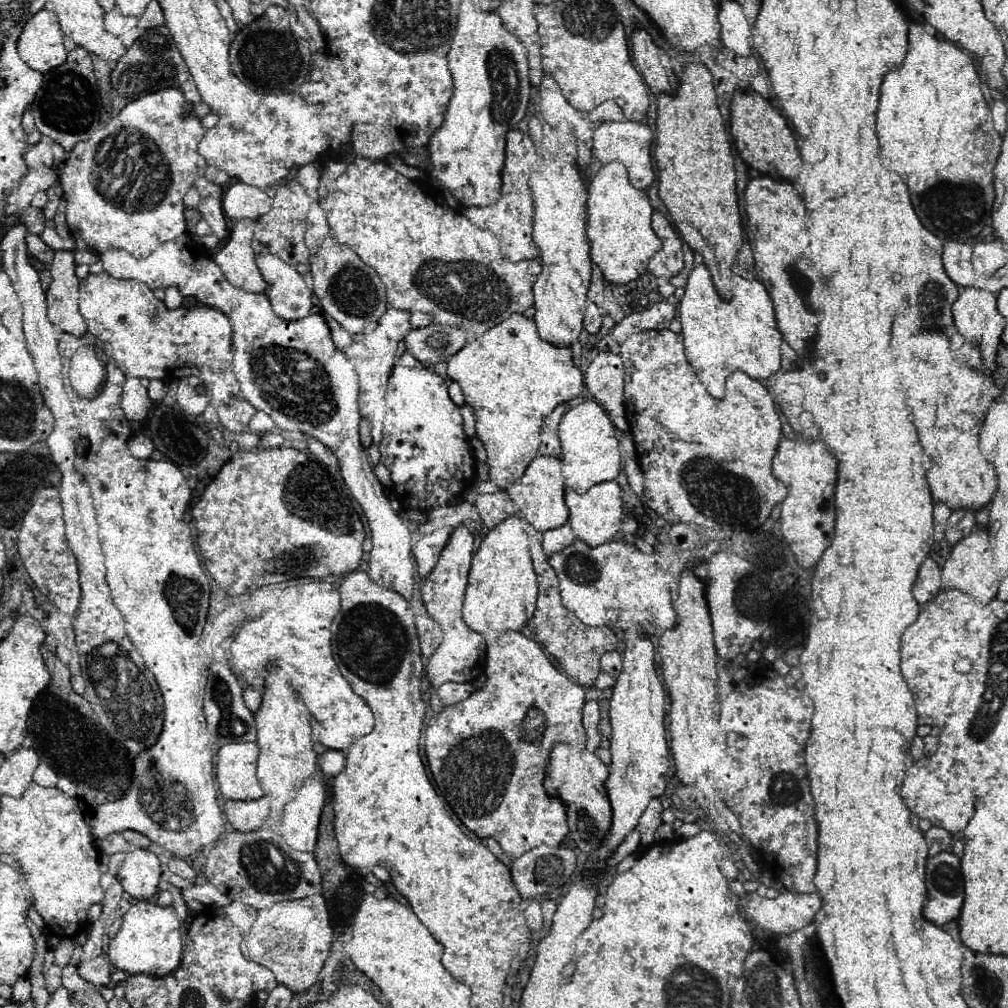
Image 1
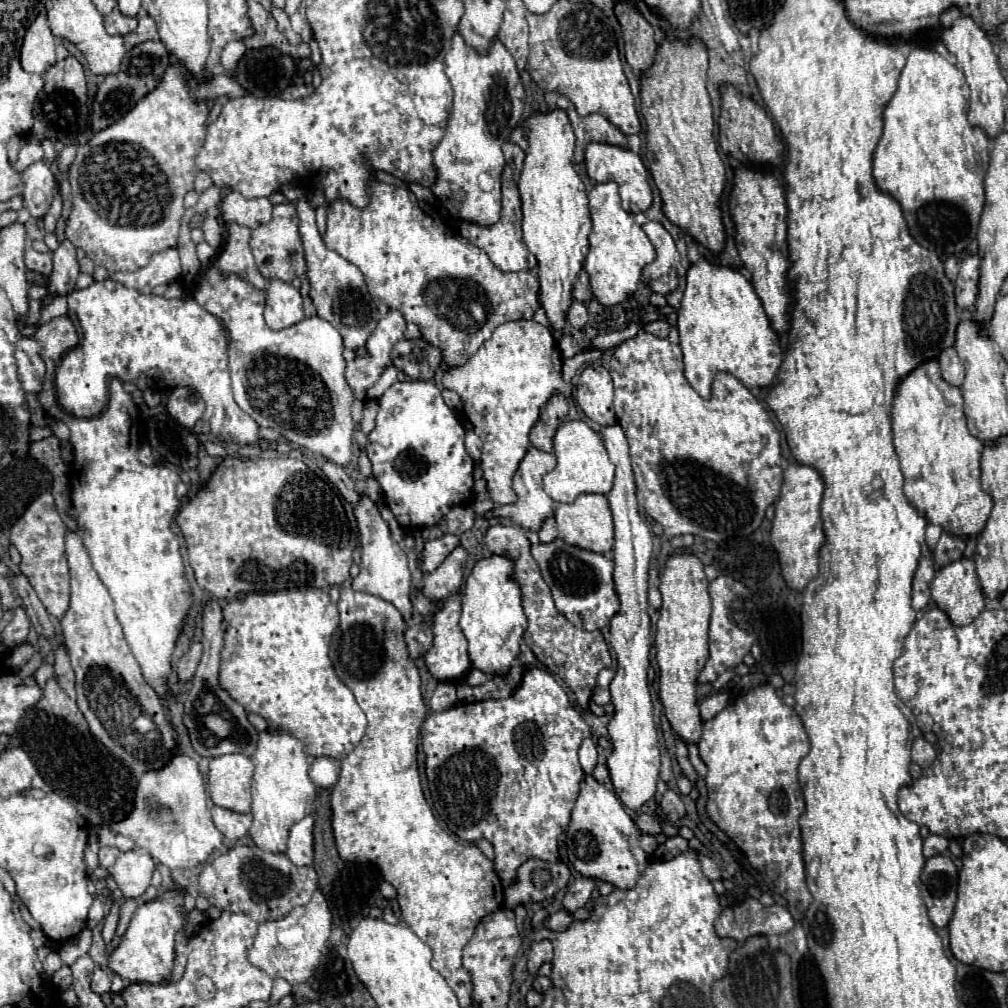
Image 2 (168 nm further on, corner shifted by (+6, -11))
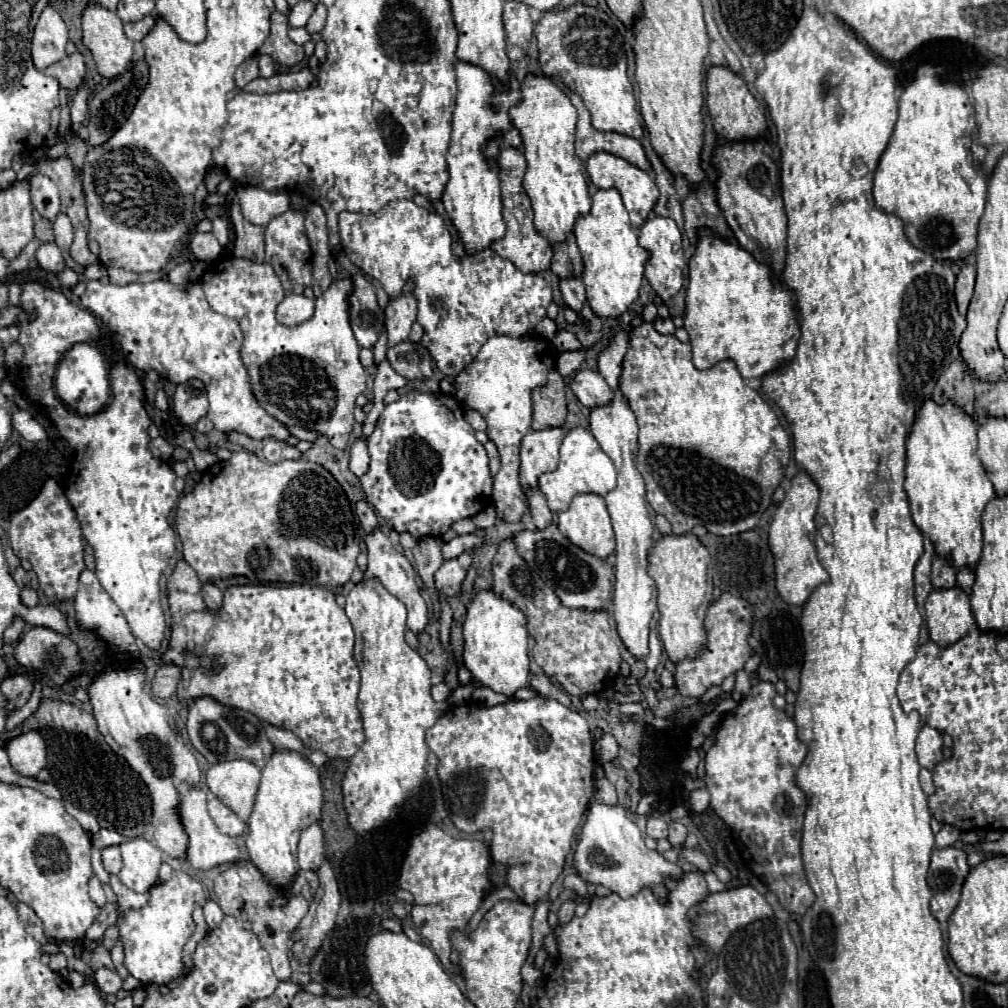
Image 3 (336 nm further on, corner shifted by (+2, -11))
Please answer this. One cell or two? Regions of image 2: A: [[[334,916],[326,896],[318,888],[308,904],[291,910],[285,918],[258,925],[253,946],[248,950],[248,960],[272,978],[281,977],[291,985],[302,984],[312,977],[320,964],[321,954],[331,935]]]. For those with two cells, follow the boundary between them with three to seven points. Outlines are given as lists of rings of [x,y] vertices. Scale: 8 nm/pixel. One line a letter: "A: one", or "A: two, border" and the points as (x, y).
A: one

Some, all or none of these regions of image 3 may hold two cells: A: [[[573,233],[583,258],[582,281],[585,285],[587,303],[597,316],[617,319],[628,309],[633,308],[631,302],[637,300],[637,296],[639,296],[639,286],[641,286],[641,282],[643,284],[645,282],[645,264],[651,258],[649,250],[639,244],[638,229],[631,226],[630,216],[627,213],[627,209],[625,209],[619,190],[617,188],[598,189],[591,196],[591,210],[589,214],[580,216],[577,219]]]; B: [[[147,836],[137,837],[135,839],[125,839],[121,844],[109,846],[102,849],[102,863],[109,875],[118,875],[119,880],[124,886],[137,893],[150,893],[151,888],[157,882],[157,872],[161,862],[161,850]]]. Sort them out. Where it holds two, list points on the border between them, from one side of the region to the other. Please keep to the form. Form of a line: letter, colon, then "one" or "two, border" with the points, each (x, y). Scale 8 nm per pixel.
A: one
B: two, border (118, 844), (121, 857), (118, 875)

